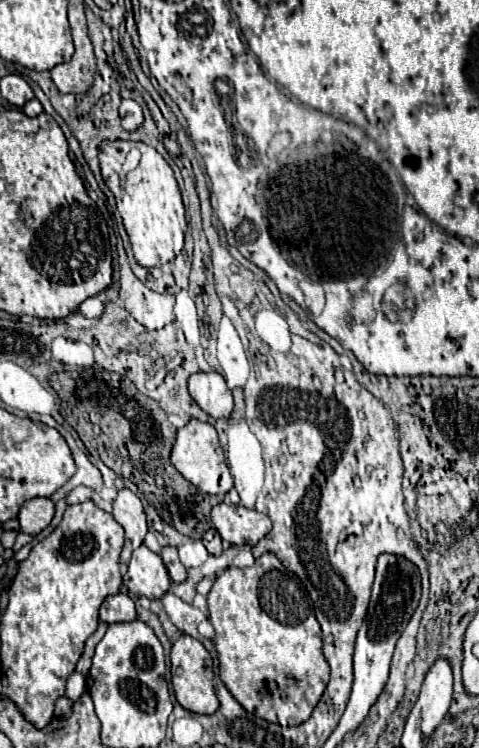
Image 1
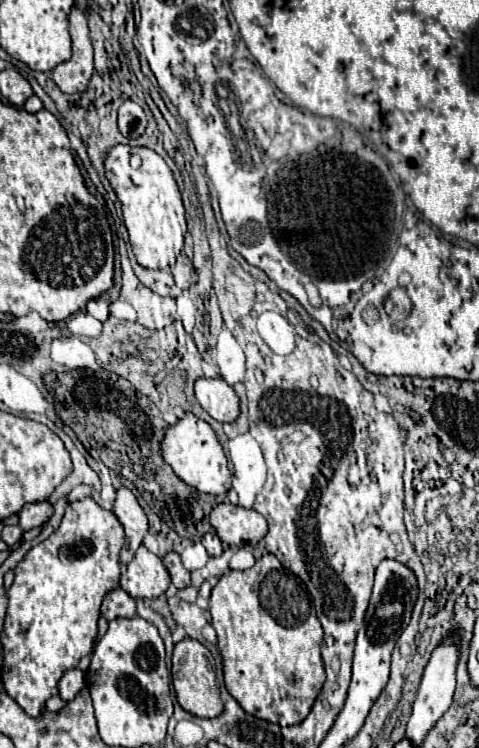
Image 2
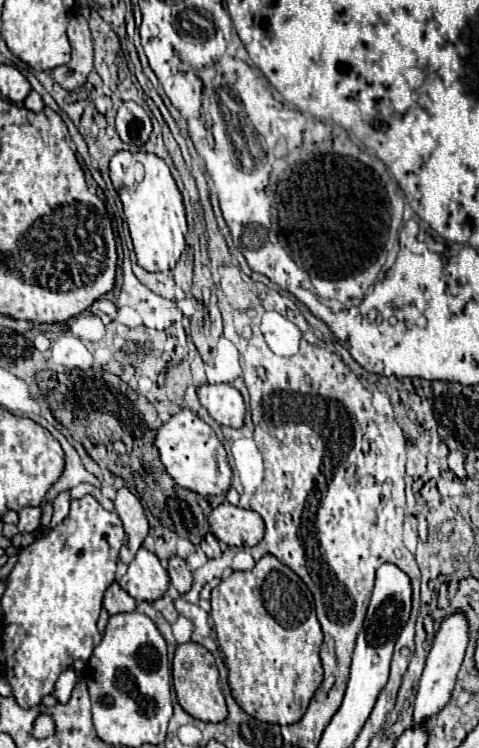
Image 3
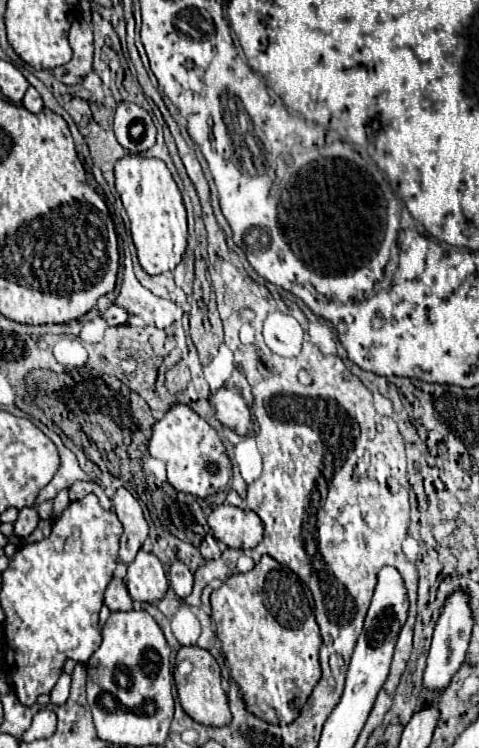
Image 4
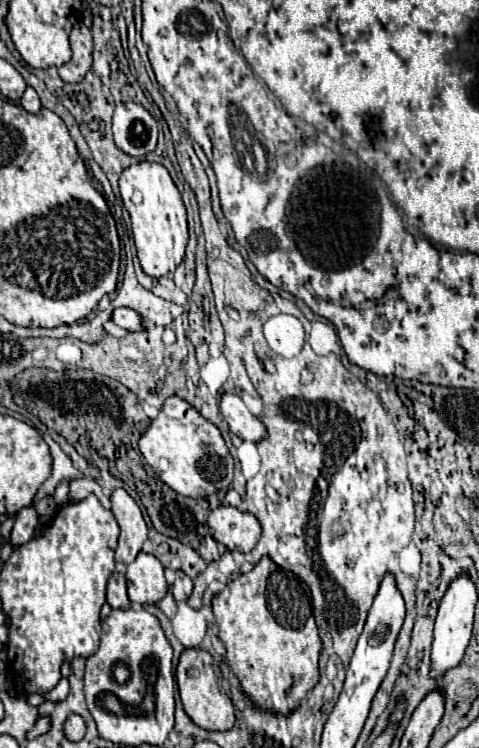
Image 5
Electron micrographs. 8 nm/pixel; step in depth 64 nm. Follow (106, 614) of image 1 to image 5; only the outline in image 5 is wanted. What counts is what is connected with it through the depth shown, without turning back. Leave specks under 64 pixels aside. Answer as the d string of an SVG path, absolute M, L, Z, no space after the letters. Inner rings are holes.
M114 572L108 580L106 602L112 608L130 608L130 600L126 596L126 576L122 572Z

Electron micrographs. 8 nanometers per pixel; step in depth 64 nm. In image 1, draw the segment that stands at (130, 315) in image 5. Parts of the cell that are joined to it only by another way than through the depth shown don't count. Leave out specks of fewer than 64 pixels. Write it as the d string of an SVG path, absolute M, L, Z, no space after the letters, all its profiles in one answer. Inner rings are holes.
M92 296L92 298L84 300L78 310L88 318L100 318L104 314L104 302L98 296Z

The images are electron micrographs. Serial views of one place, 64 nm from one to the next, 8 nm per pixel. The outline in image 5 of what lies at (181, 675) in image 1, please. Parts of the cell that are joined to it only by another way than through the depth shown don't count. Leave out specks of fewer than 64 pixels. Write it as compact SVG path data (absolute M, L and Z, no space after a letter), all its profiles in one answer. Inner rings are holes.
M202 648L184 650L178 662L178 668L176 668L176 680L178 680L182 706L194 724L198 724L204 730L212 730L212 732L226 732L234 726L236 716L234 716L232 700L222 686L220 666L214 662L214 658L208 652L204 652ZM186 668L198 668L198 676L188 676Z

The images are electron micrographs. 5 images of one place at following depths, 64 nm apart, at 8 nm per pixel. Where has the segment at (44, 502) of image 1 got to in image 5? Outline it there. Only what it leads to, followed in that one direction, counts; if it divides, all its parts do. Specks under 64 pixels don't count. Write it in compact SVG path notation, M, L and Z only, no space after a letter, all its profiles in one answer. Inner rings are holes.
M34 506L22 508L16 514L16 522L14 522L14 528L10 532L10 544L14 548L18 548L18 546L26 544L28 540L32 540L34 532L36 532L36 526L38 526L38 514L36 514Z

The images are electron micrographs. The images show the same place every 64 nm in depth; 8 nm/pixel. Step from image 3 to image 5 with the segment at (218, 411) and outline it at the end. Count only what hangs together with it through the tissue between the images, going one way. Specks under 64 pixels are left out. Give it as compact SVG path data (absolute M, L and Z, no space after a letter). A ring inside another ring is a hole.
M222 394L220 396L220 414L228 422L230 432L248 442L260 442L268 438L266 426L256 418L238 394Z

